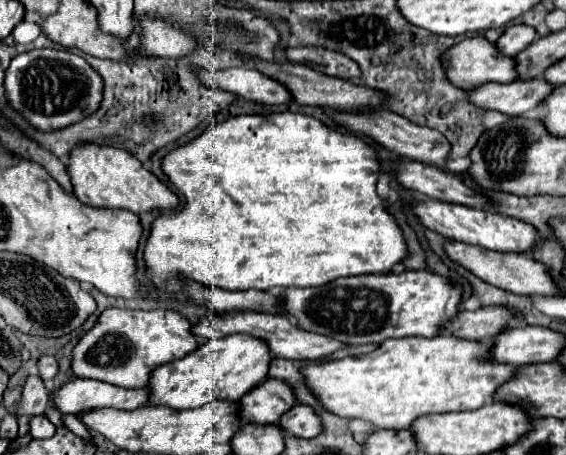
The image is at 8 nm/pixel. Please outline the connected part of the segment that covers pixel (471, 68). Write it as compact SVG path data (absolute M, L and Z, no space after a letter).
M471 37L471 39L463 39L461 43L453 45L451 49L447 49L443 53L443 71L447 75L447 79L459 87L459 89L477 89L483 83L499 83L499 81L515 81L517 79L517 71L515 71L515 61L511 57L505 57L503 53L499 53L499 49L489 43L485 37Z

